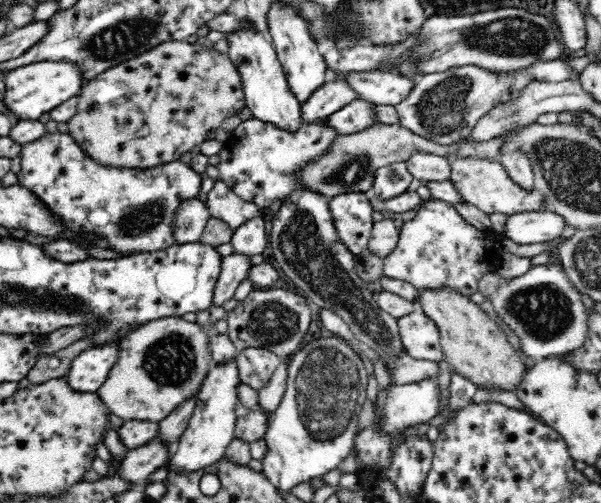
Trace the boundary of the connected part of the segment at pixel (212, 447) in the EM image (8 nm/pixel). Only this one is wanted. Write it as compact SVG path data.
M235 359L226 363L215 363L210 368L197 393L194 415L172 451L167 469L176 473L193 472L224 457L226 448L234 439L237 417L241 413L237 388L240 382L240 372Z

